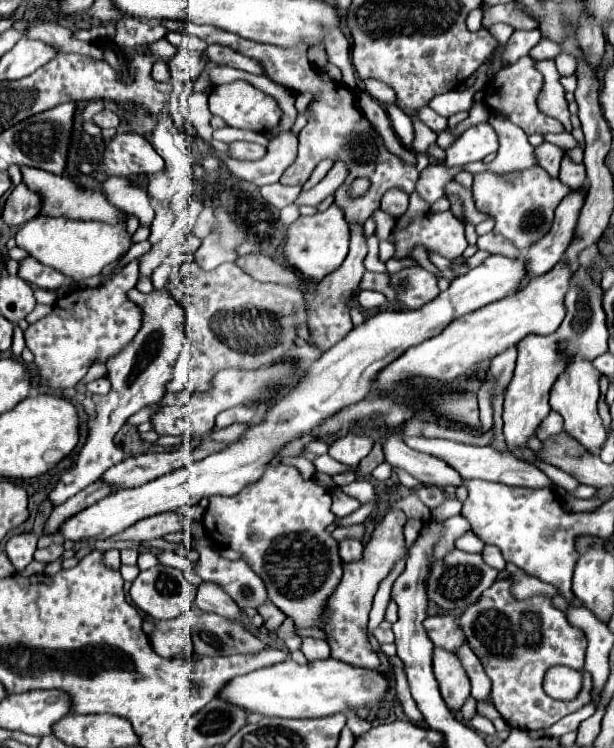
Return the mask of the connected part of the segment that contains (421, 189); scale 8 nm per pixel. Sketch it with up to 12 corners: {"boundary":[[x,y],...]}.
{"boundary":[[441,162],[429,164],[419,176],[417,194],[427,204],[445,196],[447,182],[459,170]]}

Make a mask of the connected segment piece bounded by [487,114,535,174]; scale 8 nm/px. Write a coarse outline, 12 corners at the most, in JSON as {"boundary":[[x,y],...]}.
{"boundary":[[505,116],[489,118],[499,136],[497,174],[533,166],[527,134]]}

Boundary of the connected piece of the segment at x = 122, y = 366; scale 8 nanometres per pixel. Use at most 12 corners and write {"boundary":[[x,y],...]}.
{"boundary":[[165,290],[129,292],[145,326],[107,362],[111,392],[75,468],[49,494],[63,504],[125,458],[117,426],[161,402],[185,340]]}

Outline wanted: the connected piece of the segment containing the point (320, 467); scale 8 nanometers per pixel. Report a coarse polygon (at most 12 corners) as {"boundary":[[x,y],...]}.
{"boundary":[[329,454],[317,456],[313,466],[317,472],[339,474],[345,470],[355,470],[341,466]]}

